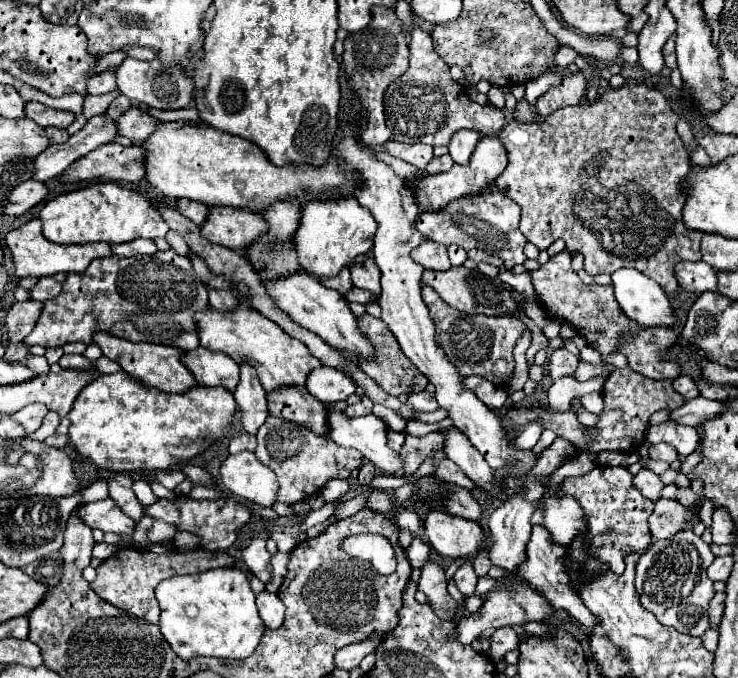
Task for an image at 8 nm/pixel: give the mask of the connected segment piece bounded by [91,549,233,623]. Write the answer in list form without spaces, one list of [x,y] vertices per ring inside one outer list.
[[[121,549],[113,557],[105,559],[101,567],[97,567],[97,577],[91,583],[91,589],[105,599],[107,603],[135,615],[141,619],[147,619],[149,623],[159,621],[159,605],[155,599],[155,587],[169,577],[175,575],[193,575],[209,569],[219,569],[219,567],[233,567],[233,557],[223,553],[217,553],[217,557],[211,557],[209,551],[195,549],[195,551],[169,551],[167,555],[155,555],[151,551],[141,551],[141,549]]]

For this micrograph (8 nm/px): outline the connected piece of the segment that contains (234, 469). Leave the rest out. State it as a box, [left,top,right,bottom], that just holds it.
[221,453,277,507]

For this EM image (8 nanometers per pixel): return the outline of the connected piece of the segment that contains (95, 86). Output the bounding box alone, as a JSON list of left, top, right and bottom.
[87,71,115,95]

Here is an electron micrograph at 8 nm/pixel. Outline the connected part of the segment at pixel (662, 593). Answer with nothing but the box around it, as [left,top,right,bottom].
[635,529,713,637]

